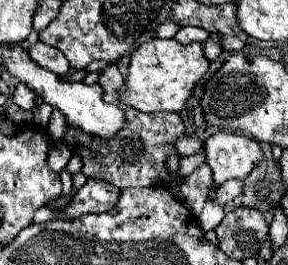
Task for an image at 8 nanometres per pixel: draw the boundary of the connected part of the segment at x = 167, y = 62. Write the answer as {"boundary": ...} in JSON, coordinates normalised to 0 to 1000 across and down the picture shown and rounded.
{"boundary":[[[524,147],[455,200],[413,381],[497,426],[628,419],[670,343],[670,321],[719,275],[719,260],[726,230],[705,208],[705,170],[622,170],[601,147]]]}

